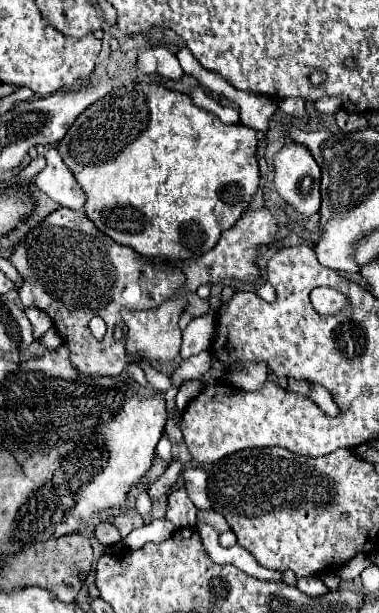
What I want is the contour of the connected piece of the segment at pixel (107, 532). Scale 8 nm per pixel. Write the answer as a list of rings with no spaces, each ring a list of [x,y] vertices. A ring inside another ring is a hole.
[[[110,521],[98,523],[98,527],[94,529],[94,537],[100,543],[118,543],[120,541],[120,533],[118,533],[118,529]]]

